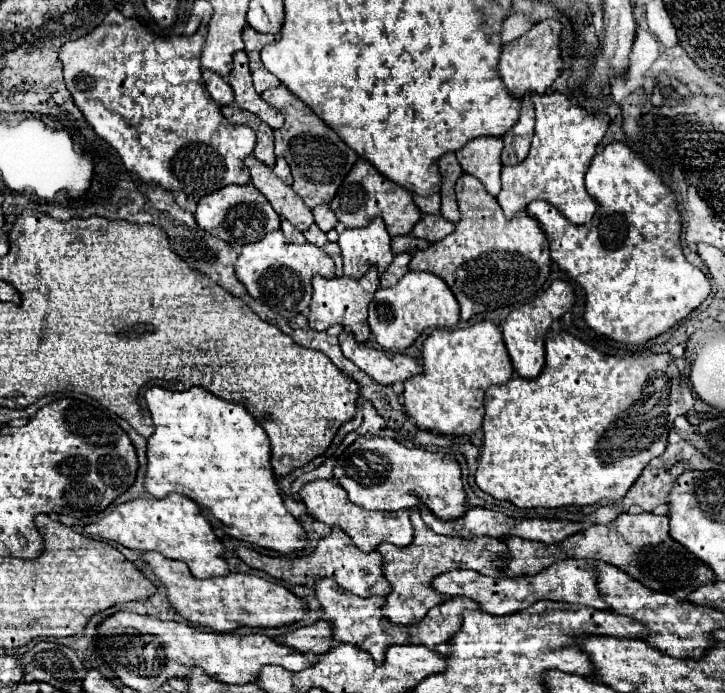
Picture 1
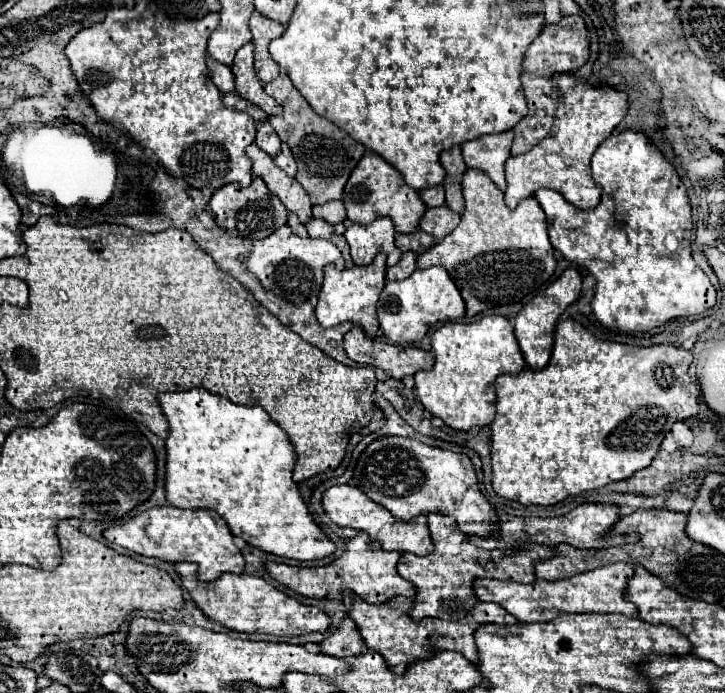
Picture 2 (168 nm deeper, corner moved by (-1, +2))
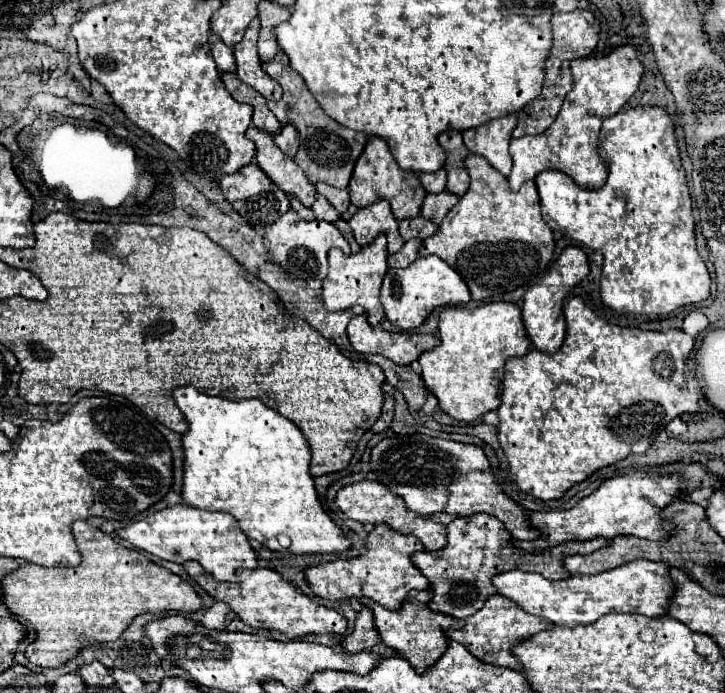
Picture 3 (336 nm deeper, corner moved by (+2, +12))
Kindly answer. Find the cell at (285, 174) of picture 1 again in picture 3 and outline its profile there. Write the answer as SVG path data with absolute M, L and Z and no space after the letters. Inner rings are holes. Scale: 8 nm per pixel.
M284 124L284 128L280 130L280 134L274 136L274 142L276 142L278 148L280 148L286 156L290 156L290 158L296 156L298 146L300 146L300 144L298 144L298 132L296 132L296 128L290 126L290 124Z

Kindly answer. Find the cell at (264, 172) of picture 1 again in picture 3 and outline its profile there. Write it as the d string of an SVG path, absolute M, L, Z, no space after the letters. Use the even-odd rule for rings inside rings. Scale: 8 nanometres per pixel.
M256 126L246 130L246 138L256 144L256 162L258 166L290 196L302 200L302 204L312 206L316 200L316 186L306 178L302 168L294 158L286 156L272 140L272 136Z

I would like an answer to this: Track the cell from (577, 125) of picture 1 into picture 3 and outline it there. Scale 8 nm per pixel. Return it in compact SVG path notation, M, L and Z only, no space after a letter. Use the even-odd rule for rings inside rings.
M630 44L614 48L604 58L578 58L578 60L574 60L572 62L574 88L568 92L568 96L566 96L566 100L562 104L562 110L558 112L554 124L546 132L542 132L538 136L524 136L524 138L512 140L510 154L512 154L512 160L514 160L514 168L512 168L512 174L508 178L510 180L510 188L514 192L518 192L518 188L526 180L536 178L536 174L540 174L542 170L548 170L548 168L562 170L564 174L568 174L582 188L594 188L594 190L600 188L606 182L606 178L608 178L608 166L606 166L604 158L598 152L598 144L600 144L598 136L600 136L600 128L602 128L602 118L604 116L612 116L612 114L620 112L626 106L630 96L638 90L642 74L644 74L644 66L642 66L642 62L636 56L636 48L630 46Z

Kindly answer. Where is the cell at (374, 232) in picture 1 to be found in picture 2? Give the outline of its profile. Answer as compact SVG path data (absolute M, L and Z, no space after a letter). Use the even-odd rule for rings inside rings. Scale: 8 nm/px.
M387 216L377 218L369 226L353 224L351 228L345 230L343 236L351 248L351 258L357 266L367 266L381 250L387 254L387 268L391 268L401 258L401 250L397 250L393 242L395 238L393 224L391 224L391 218Z

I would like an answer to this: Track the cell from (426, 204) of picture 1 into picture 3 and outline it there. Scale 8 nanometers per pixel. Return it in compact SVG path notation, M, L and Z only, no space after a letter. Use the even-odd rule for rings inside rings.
M440 168L438 172L432 172L432 174L420 174L420 182L424 186L426 192L442 192L446 190L446 170Z

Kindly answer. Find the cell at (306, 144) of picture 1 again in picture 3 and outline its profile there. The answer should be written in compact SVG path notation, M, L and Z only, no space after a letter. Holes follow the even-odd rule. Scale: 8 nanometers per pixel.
M278 52L272 60L264 62L262 68L284 88L284 96L278 102L268 102L268 108L274 112L274 116L282 122L282 124L294 124L298 128L300 134L300 150L296 154L296 164L304 170L304 174L308 176L308 180L312 184L318 182L326 182L338 188L346 188L348 180L352 176L354 164L358 160L358 156L364 150L366 144L366 134L350 130L342 124L338 124L336 120L332 120L318 104L318 100L310 94L308 86L304 84L302 76L290 68L290 60L286 56L286 52Z

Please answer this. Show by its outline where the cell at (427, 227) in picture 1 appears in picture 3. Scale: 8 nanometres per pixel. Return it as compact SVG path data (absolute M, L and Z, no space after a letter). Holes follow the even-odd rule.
M448 190L440 194L426 194L424 204L422 204L422 216L428 220L434 220L434 224L440 224L442 218L448 214L452 206L456 206L458 196L450 194Z

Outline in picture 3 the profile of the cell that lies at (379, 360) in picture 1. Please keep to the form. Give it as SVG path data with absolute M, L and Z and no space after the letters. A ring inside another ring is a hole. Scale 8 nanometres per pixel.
M354 316L348 324L350 344L364 354L382 354L396 364L412 364L424 350L440 344L432 334L388 332L382 326L370 326L366 316Z

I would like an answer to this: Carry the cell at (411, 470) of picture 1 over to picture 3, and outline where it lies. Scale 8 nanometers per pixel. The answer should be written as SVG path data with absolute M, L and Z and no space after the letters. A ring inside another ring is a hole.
M424 434L386 436L372 448L372 474L378 482L402 496L406 508L418 514L458 514L472 516L478 512L496 516L518 540L536 540L538 532L530 528L530 518L496 482L490 462L482 448L454 440L430 438Z

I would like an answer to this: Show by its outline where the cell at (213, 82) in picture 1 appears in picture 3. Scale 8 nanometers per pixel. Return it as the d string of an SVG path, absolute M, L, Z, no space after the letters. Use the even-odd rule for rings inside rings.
M214 32L210 34L208 42L210 42L212 56L214 56L216 64L218 64L218 70L220 70L220 72L236 72L236 60L234 60L232 48L228 48Z

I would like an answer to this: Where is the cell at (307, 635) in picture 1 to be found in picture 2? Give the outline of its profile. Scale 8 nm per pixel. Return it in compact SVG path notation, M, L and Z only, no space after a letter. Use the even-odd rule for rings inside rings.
M345 616L335 632L331 632L323 642L319 642L319 648L323 654L349 658L353 654L365 652L365 644L361 642L361 636L357 634L357 626L353 626L351 618Z

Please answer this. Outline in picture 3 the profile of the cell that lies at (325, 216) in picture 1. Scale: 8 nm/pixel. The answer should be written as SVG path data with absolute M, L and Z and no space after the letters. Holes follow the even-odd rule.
M320 182L320 184L316 186L316 190L318 190L320 196L328 198L328 200L332 202L332 206L334 206L340 214L344 214L344 212L348 210L348 206L350 206L350 194L348 194L348 188L334 188L334 186L330 186L330 184Z

